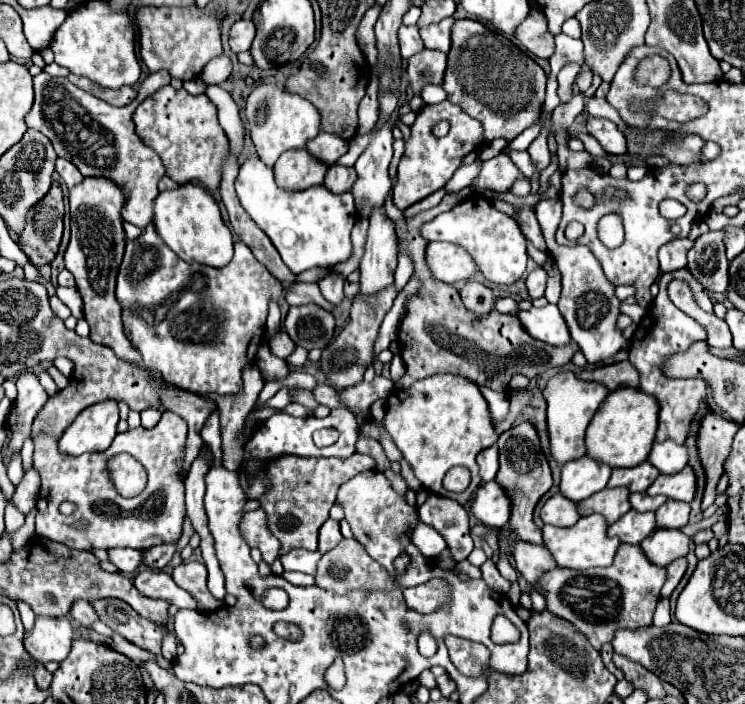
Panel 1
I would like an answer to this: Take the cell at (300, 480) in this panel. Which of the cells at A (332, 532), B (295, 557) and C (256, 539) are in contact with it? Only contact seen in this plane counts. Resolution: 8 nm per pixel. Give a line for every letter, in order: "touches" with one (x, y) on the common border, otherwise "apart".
A: touches (318, 533)
B: touches (300, 547)
C: touches (271, 530)

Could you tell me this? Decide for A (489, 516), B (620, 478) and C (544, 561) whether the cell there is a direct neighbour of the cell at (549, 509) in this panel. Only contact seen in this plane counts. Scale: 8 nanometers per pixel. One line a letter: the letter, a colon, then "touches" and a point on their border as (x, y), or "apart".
A: apart
B: apart
C: apart

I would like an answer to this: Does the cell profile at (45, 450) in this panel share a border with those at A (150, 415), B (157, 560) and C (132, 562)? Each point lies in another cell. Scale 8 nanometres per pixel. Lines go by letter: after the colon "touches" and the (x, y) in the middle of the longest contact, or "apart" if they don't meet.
A: touches (155, 425)
B: touches (160, 544)
C: touches (125, 547)

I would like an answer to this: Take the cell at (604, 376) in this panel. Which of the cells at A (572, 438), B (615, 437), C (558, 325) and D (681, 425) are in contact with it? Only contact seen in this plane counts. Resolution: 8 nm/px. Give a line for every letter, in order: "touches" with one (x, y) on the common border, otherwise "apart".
A: touches (593, 380)
B: touches (623, 387)
C: apart
D: touches (636, 371)

